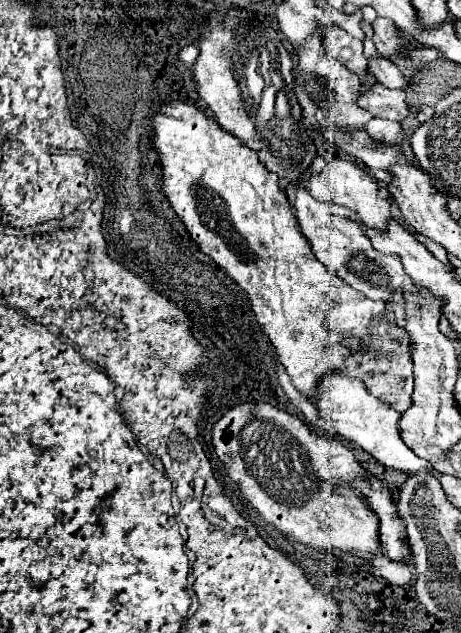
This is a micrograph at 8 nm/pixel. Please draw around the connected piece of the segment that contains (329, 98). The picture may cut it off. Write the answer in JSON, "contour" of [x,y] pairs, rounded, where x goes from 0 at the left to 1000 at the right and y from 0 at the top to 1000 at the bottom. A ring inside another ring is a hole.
{"contour":[[[688,39],[683,49],[640,77],[640,106],[636,106],[636,125],[640,125],[640,150],[653,163],[657,179],[675,182],[688,191],[688,201],[705,207],[705,201],[740,197],[740,201],[774,201],[787,204],[787,197],[805,188],[800,175],[774,169],[774,153],[783,150],[783,128],[774,118],[766,118],[748,103],[705,81],[705,46],[714,39]]]}

